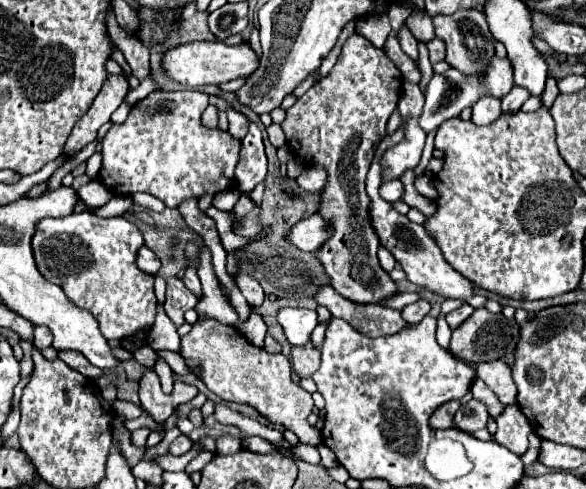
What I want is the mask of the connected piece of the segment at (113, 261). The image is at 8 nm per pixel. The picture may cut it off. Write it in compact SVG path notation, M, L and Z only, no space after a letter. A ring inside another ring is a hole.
M73 213L59 219L41 219L33 237L33 255L41 275L59 285L69 301L81 309L93 313L105 339L131 339L139 331L147 331L155 323L157 297L153 291L155 275L143 273L137 267L137 253L145 247L145 239L135 223L123 217L97 217L93 213Z

